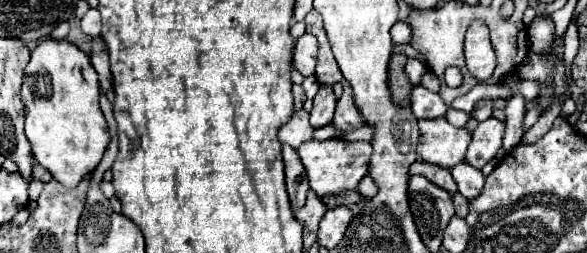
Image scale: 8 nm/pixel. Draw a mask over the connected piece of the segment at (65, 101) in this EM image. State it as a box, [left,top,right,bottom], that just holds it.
[21,39,111,187]

